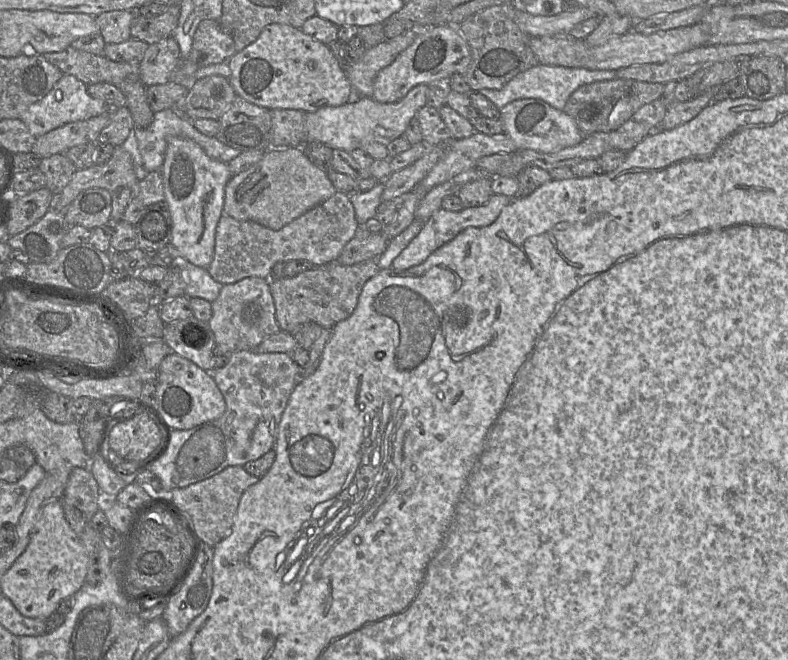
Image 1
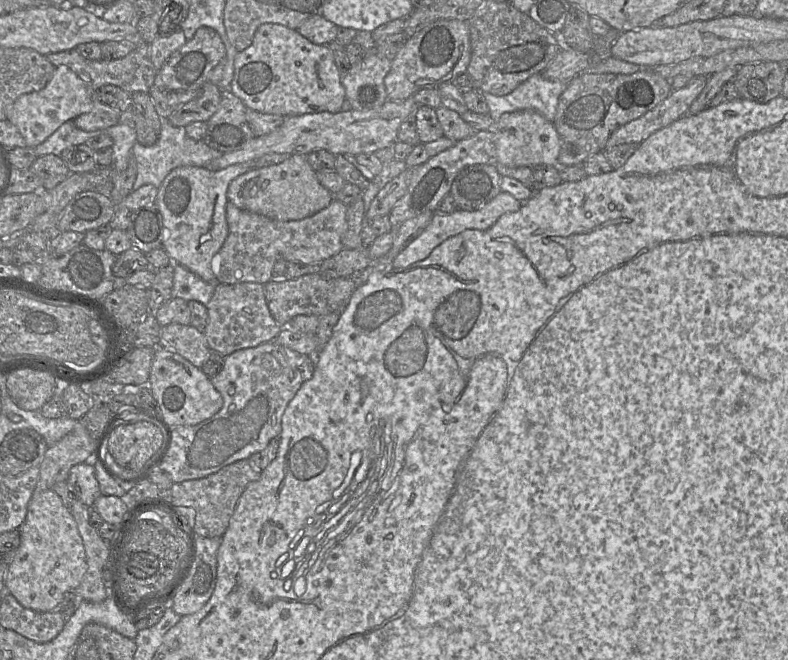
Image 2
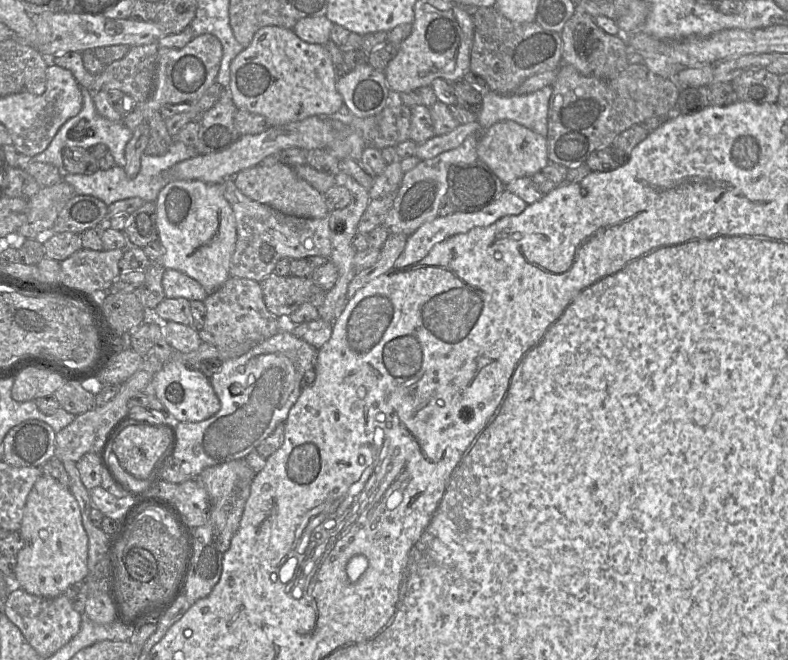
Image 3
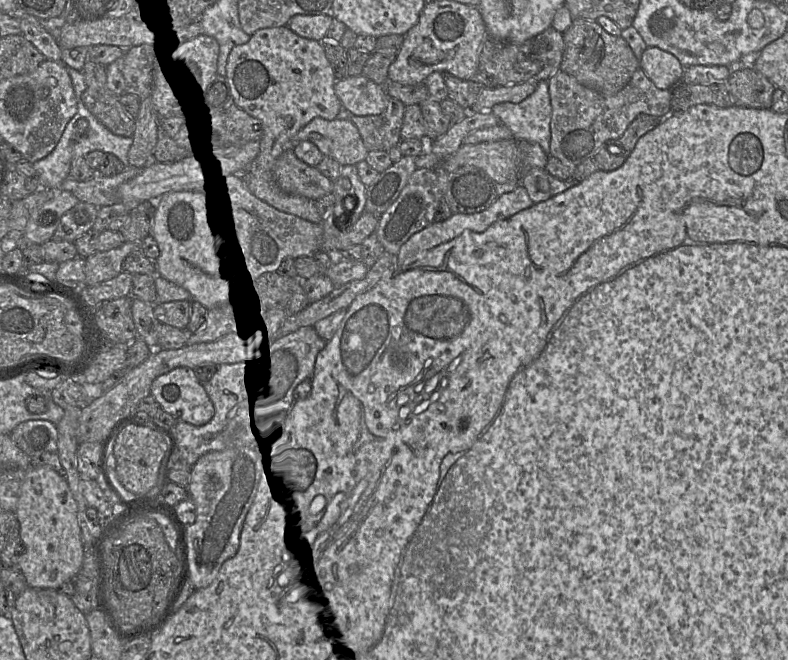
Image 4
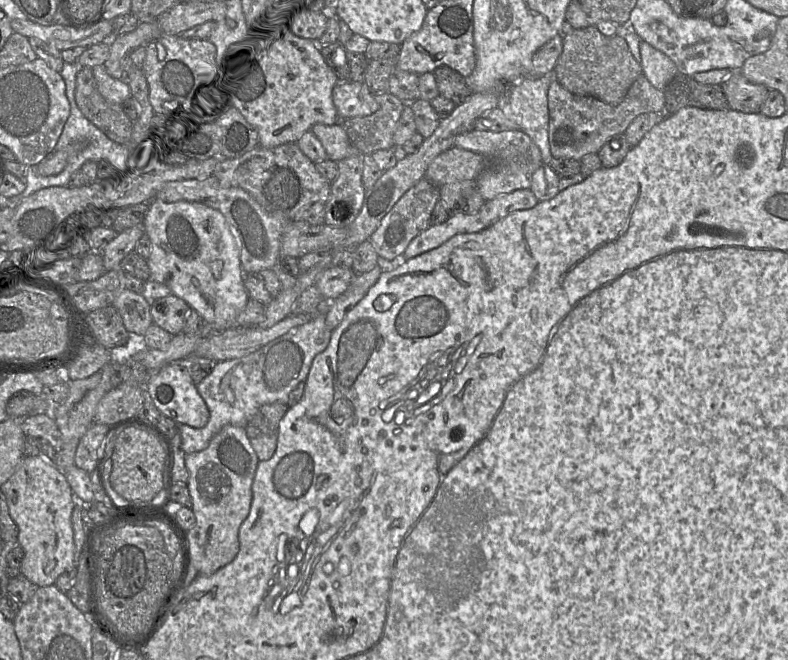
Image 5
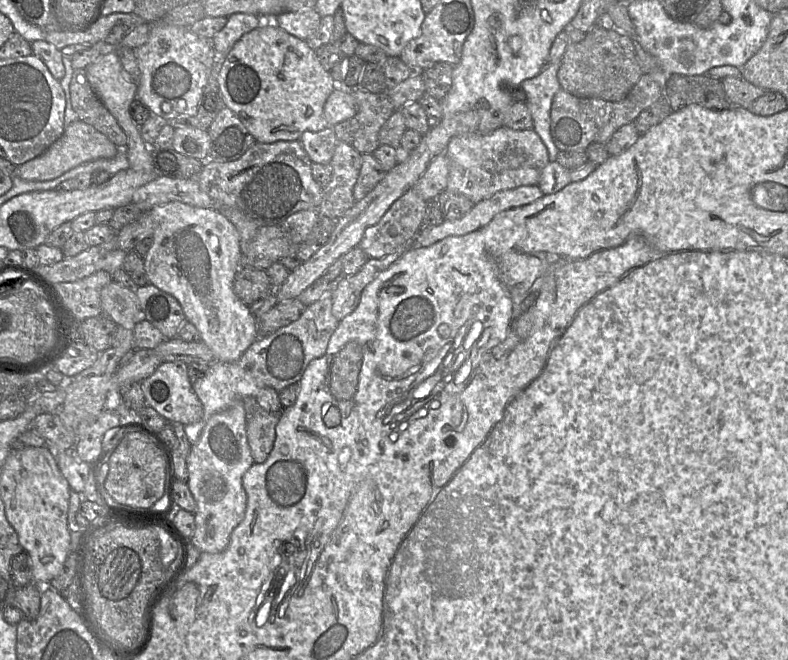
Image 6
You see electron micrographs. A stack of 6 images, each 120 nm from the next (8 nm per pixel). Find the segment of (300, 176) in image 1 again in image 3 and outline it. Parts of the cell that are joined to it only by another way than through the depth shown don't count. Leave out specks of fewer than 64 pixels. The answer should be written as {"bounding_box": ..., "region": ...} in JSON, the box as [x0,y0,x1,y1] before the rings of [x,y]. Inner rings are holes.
{"bounding_box":[233,162,329,219],"region":[[[278,162],[273,166],[257,165],[233,177],[236,187],[249,199],[265,204],[285,215],[321,219],[329,214],[324,194],[299,178],[294,168]]]}

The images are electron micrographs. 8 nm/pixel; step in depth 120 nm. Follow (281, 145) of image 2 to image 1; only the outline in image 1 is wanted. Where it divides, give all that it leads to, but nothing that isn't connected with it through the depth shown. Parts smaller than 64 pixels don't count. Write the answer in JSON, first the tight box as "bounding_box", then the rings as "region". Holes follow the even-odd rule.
{"bounding_box":[304,85,429,153],"region":[[[429,85],[413,87],[404,98],[395,103],[380,103],[372,97],[362,97],[355,103],[345,103],[336,107],[322,107],[312,113],[304,114],[308,142],[320,142],[331,149],[340,149],[348,153],[355,149],[364,149],[370,143],[388,145],[403,136],[409,122],[426,105]]]}

